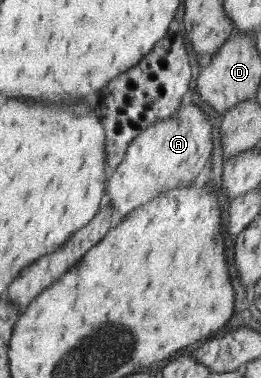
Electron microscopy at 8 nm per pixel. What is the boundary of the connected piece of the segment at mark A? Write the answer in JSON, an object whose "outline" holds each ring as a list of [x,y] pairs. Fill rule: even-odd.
{"outline":[[[187,99],[175,116],[161,120],[141,133],[129,147],[123,163],[108,180],[110,205],[115,208],[116,222],[125,220],[136,209],[153,201],[164,191],[193,184],[211,153],[211,123],[201,109]]]}

